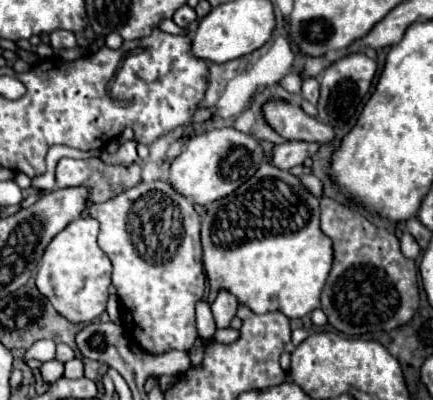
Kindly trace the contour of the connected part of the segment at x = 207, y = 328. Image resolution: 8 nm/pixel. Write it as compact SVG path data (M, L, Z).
M205 300L197 302L197 330L199 330L201 338L213 338L213 334L217 330L211 308L209 308L209 304Z

